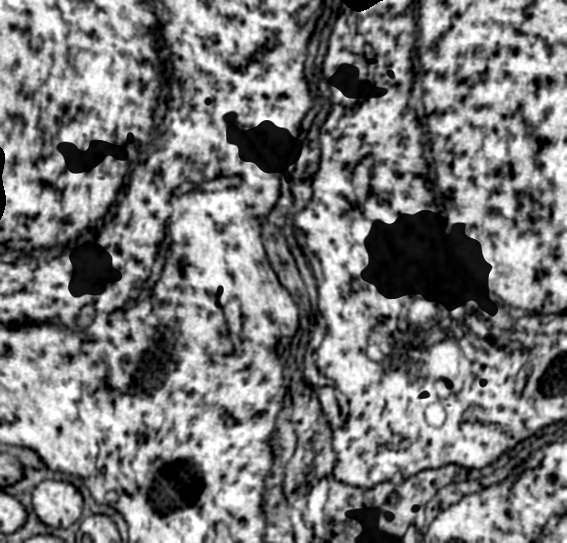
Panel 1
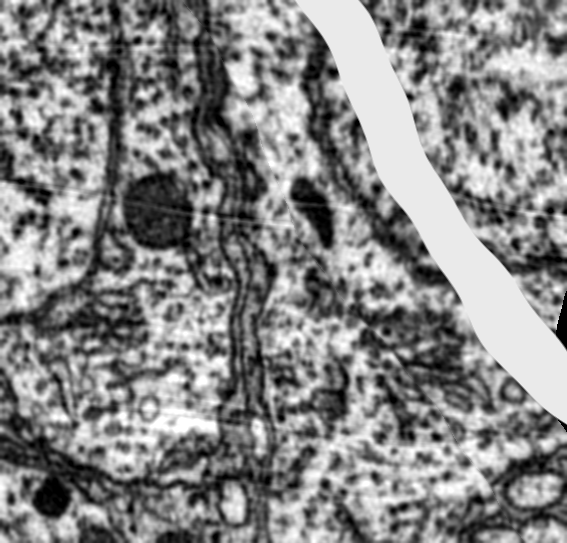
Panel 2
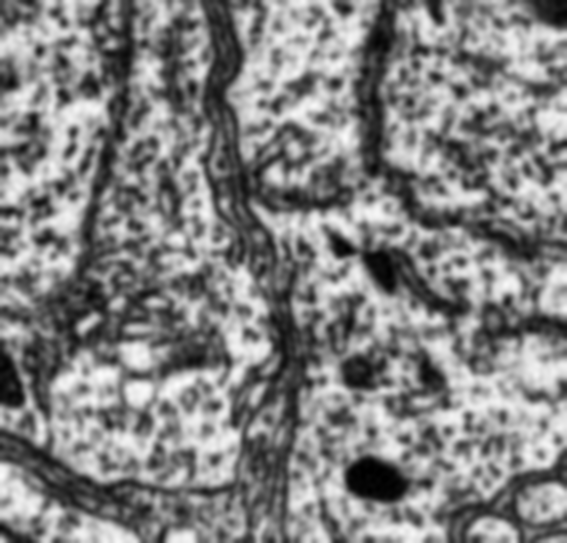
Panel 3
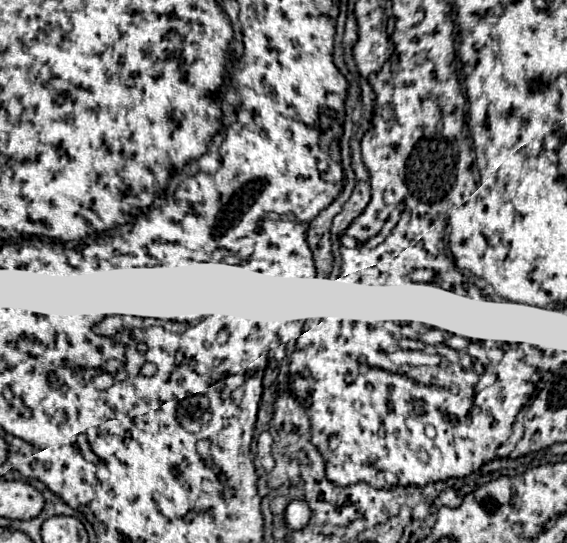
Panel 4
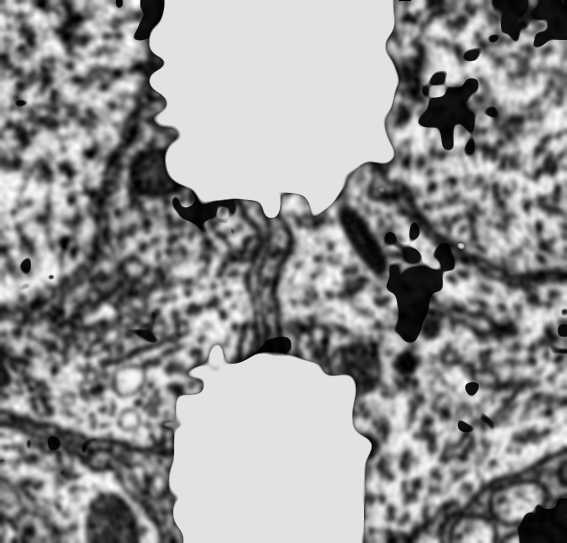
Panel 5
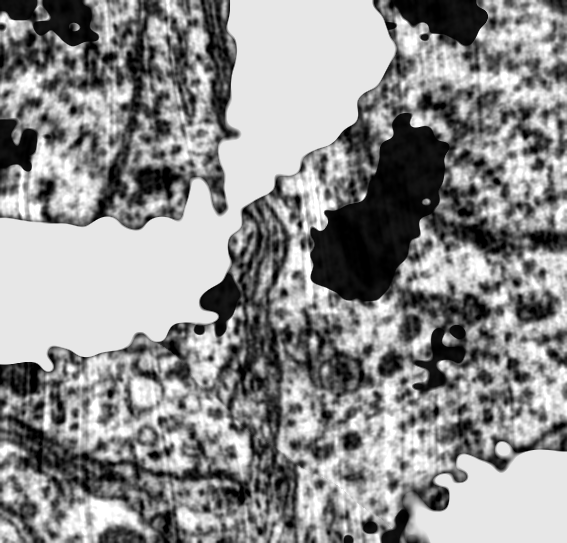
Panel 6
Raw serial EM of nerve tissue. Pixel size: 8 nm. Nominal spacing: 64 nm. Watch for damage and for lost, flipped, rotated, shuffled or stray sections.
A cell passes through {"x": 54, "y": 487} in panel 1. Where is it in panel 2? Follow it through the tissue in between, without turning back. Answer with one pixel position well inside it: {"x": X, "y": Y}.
{"x": 536, "y": 490}

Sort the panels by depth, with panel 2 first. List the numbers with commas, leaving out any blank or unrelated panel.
2, 4, 5, 6, 3, 1

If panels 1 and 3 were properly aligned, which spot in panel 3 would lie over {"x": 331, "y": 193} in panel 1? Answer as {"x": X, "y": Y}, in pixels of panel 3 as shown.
{"x": 201, "y": 203}

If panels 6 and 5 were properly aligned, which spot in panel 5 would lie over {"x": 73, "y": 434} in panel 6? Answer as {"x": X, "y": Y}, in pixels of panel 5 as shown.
{"x": 61, "y": 420}

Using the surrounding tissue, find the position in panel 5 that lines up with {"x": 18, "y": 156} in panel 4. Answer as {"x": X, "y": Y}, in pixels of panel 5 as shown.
{"x": 545, "y": 199}

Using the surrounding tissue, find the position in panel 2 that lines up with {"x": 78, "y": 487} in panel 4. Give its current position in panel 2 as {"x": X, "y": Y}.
{"x": 475, "y": 496}

